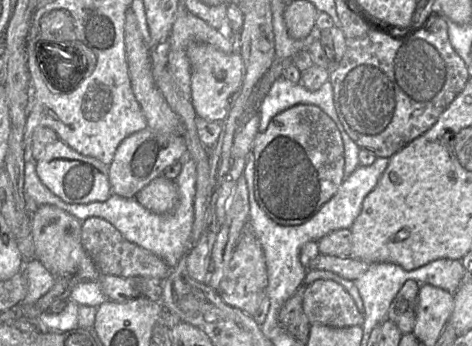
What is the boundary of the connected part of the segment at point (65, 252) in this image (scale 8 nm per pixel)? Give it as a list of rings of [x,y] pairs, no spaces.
[[[40,205],[33,214],[35,257],[55,278],[76,276],[78,263],[86,253],[81,243],[81,225],[79,219],[54,205]]]

